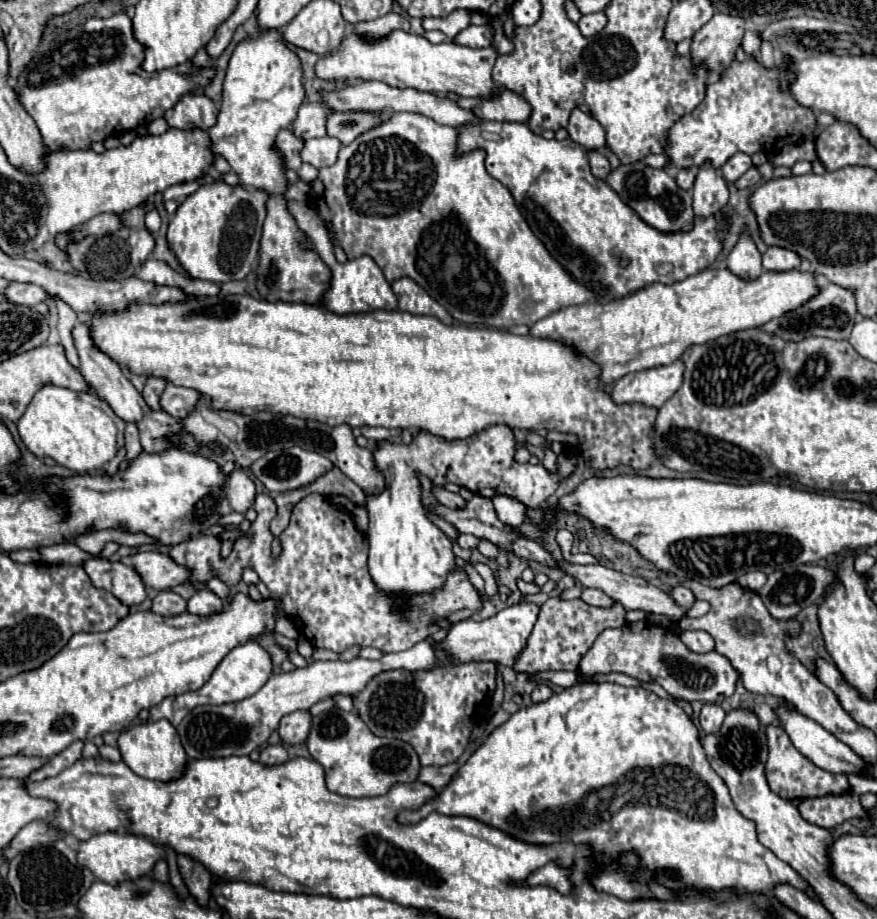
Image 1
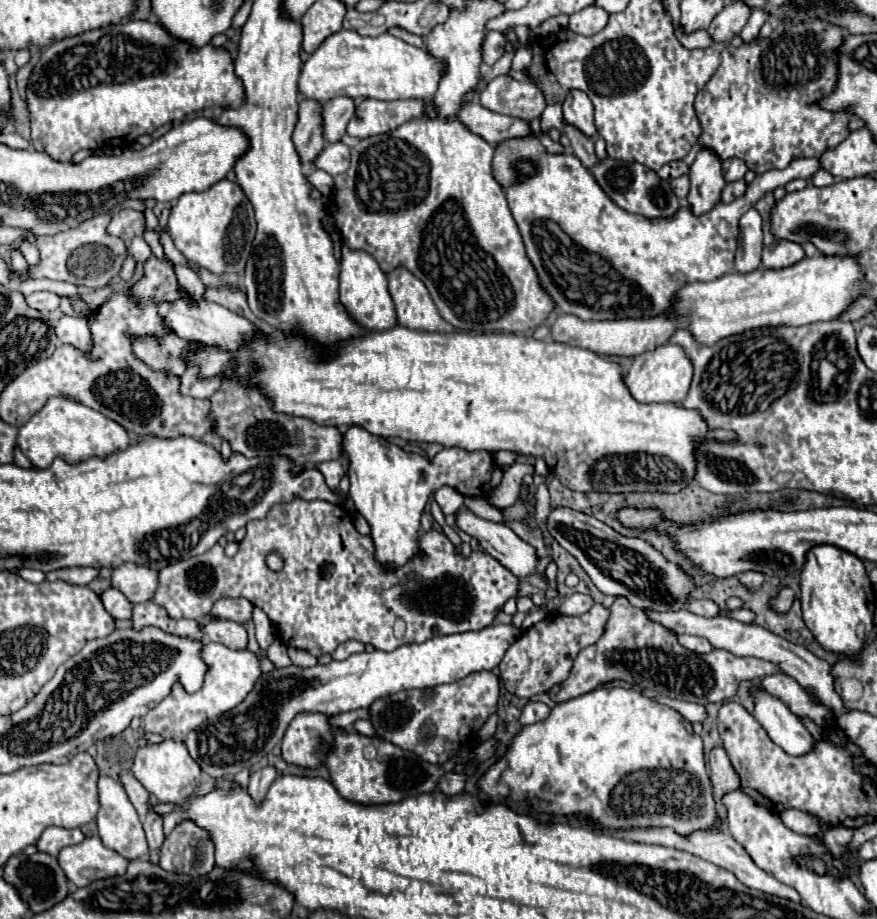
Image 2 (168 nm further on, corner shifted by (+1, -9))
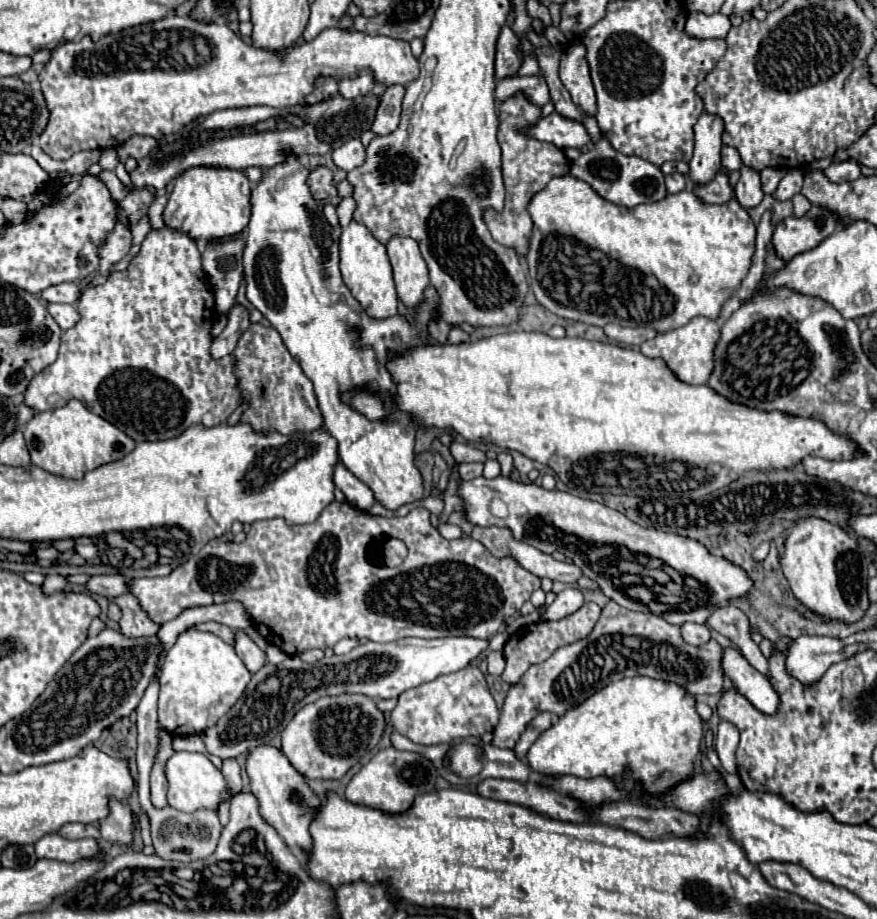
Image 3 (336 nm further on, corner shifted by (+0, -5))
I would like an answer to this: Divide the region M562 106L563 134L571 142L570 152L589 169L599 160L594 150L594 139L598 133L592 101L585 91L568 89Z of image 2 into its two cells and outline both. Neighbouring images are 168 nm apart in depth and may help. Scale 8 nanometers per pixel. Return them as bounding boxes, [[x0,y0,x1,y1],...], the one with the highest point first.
[[562,89,598,137],[563,121,599,168]]

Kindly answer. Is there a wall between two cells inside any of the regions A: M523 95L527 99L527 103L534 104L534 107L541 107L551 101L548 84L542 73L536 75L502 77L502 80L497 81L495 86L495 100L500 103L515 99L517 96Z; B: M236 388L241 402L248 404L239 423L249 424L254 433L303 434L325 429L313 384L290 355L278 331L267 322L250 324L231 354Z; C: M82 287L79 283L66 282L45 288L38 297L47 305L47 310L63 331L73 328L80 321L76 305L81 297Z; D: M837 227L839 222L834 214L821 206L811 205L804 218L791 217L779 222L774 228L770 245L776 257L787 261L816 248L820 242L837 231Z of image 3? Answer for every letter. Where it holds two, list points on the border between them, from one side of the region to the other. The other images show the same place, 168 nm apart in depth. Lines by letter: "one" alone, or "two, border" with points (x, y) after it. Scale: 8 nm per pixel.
A: one
B: one
C: two, border (46, 304), (48, 302), (75, 304)
D: one

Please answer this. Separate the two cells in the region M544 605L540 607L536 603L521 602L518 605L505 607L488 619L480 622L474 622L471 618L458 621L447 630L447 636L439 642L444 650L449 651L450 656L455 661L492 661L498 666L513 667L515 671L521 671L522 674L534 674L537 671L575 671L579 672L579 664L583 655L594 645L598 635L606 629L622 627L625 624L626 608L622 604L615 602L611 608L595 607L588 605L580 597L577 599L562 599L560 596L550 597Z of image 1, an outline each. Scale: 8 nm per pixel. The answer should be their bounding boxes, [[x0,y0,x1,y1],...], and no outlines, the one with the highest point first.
[[513,596,626,674],[439,601,540,667]]

